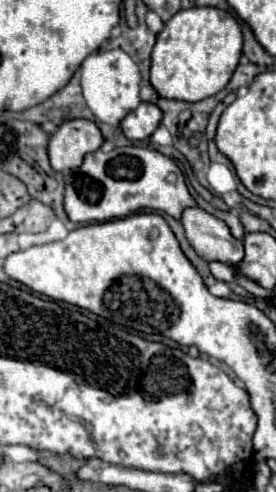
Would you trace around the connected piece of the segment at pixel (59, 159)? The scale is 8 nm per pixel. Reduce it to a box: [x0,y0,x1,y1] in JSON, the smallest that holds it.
[49,120,103,172]

